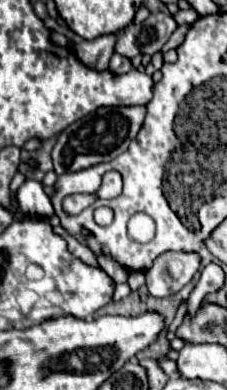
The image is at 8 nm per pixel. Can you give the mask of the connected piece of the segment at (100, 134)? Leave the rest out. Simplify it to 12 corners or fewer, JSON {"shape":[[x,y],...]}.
{"shape":[[145,106],[99,108],[53,146],[57,174],[111,162]]}

